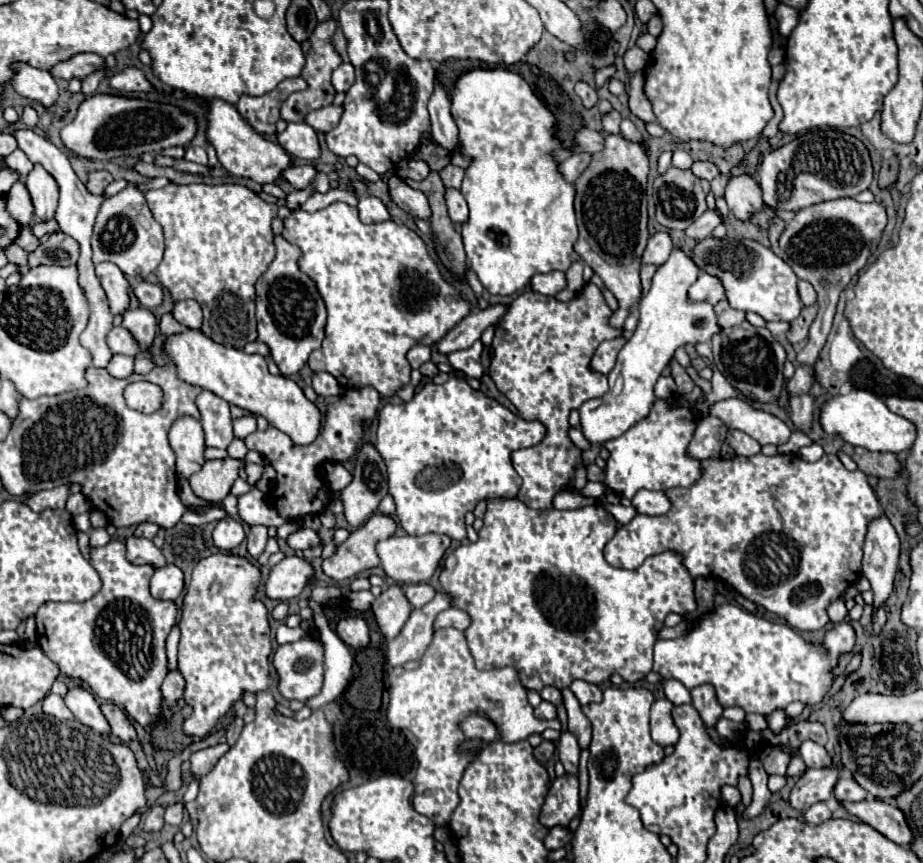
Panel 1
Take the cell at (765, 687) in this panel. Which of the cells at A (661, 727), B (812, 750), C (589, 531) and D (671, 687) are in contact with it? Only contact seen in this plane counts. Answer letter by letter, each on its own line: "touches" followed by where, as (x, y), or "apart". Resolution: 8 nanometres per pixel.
A: apart
B: apart
C: touches (652, 654)
D: touches (679, 682)

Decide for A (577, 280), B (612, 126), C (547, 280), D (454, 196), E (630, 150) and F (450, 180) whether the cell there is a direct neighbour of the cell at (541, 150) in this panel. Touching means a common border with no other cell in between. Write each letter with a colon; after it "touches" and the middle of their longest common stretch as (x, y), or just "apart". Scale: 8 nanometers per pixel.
A: touches (571, 264)
B: apart
C: touches (543, 272)
D: touches (467, 206)
E: touches (576, 223)
F: touches (462, 178)

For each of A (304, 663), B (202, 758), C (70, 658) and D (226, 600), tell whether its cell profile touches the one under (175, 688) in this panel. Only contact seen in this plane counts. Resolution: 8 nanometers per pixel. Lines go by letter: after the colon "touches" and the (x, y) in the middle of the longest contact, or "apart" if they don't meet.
A: apart
B: apart
C: touches (161, 685)
D: touches (185, 683)

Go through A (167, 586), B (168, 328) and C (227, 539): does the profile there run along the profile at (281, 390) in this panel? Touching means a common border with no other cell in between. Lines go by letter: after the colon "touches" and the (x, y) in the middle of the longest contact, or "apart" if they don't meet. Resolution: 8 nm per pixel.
A: apart
B: touches (176, 334)
C: apart

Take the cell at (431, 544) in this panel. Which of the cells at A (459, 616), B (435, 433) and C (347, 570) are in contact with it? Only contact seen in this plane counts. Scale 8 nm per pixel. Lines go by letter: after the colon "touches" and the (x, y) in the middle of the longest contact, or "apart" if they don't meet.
A: apart
B: touches (430, 532)
C: touches (376, 546)

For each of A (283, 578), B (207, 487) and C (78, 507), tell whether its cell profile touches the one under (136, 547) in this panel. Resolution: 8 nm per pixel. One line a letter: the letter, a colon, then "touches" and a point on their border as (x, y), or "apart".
A: apart
B: apart
C: apart

